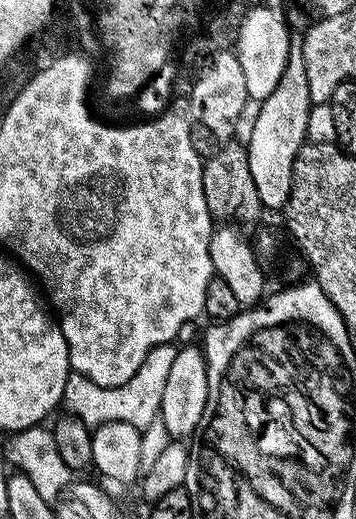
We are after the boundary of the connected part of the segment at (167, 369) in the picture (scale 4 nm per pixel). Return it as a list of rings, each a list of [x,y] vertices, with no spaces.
[[[173,342],[155,346],[149,351],[143,366],[139,366],[136,374],[127,382],[123,382],[123,386],[118,388],[105,389],[103,386],[91,382],[87,377],[81,376],[78,372],[70,371],[69,381],[65,387],[64,411],[82,418],[101,416],[97,418],[100,418],[102,421],[150,421],[154,416],[158,415],[163,402],[163,385],[167,383],[167,374],[171,374],[171,362],[175,362],[177,350],[178,345]]]

